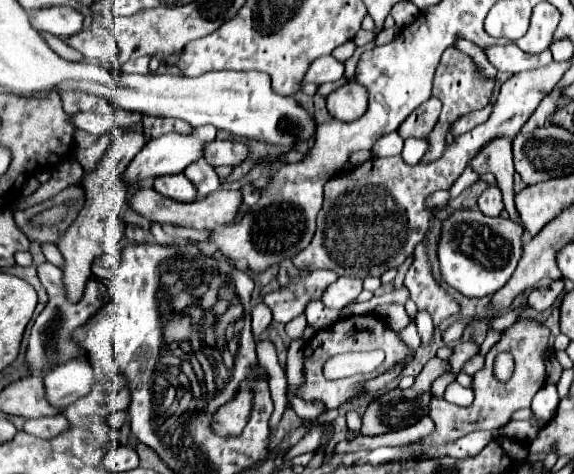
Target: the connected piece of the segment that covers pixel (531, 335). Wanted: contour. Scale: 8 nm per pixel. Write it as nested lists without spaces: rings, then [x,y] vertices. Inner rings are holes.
[[[519,319],[515,325],[505,329],[501,333],[501,339],[487,353],[485,367],[473,375],[475,401],[469,407],[459,407],[459,405],[449,405],[445,399],[433,399],[429,417],[435,421],[435,431],[429,437],[425,437],[421,443],[439,445],[439,443],[459,439],[477,429],[499,429],[511,421],[511,415],[517,409],[531,407],[535,393],[545,383],[545,359],[547,359],[547,351],[549,351],[549,337],[551,337],[551,331],[535,319]],[[503,351],[509,351],[515,359],[515,371],[507,383],[499,383],[493,377],[495,355],[503,353]]]

